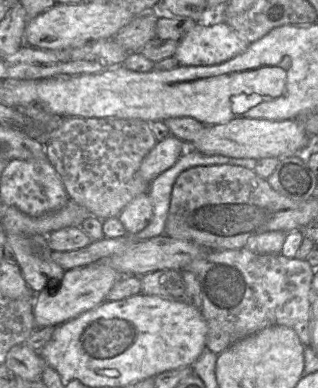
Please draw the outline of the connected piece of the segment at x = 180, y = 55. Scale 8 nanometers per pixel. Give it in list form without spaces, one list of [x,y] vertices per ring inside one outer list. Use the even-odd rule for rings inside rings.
[[[208,18],[198,22],[178,42],[174,57],[178,65],[184,66],[208,66],[225,62],[245,51],[248,46],[245,40],[240,38],[236,32],[223,20]]]

